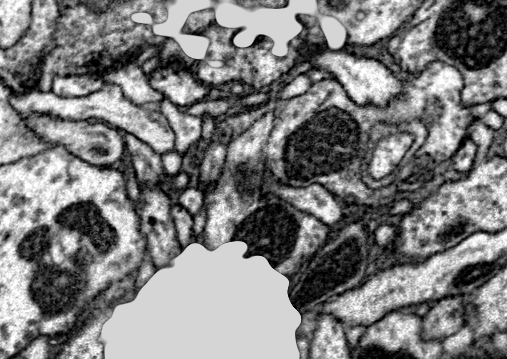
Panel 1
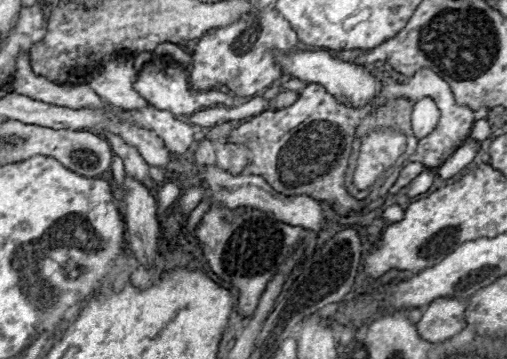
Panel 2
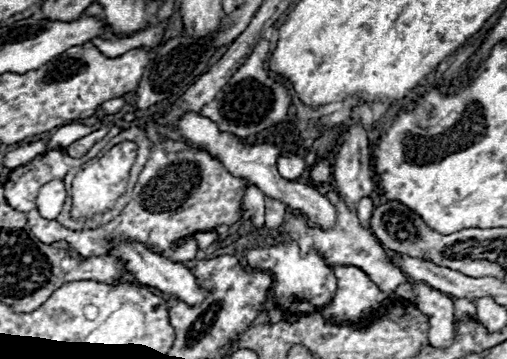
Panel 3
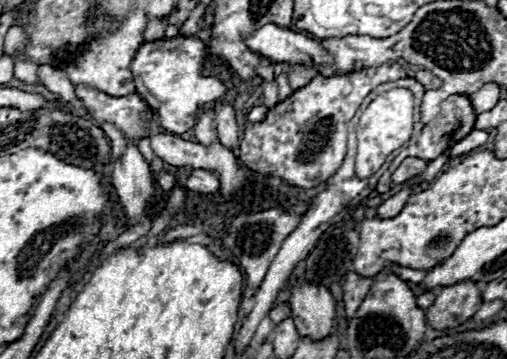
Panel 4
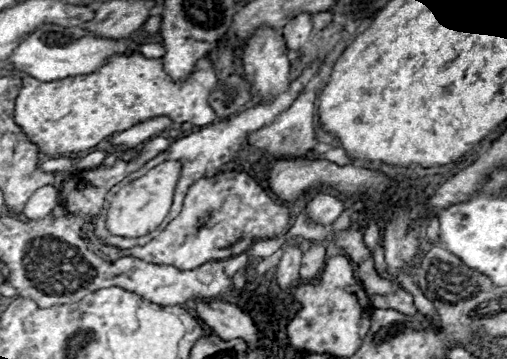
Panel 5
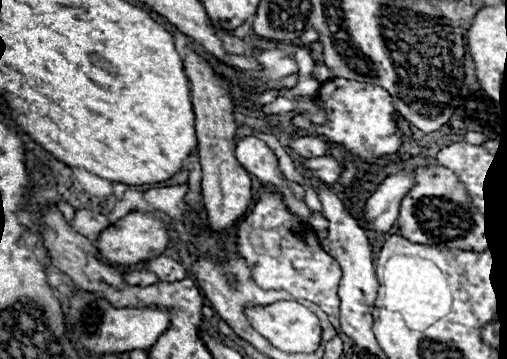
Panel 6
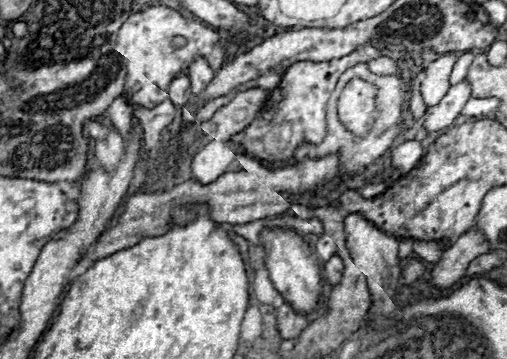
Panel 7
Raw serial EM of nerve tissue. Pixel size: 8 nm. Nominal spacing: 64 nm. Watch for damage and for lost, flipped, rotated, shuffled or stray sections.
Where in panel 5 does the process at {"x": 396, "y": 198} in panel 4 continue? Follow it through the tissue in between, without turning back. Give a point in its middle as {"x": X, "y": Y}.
{"x": 129, "y": 137}

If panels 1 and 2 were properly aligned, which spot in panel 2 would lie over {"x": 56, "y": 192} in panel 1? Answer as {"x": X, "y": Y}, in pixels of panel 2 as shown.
{"x": 45, "y": 202}

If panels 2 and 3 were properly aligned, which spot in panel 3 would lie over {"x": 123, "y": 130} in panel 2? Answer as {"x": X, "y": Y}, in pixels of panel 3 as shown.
{"x": 353, "y": 240}

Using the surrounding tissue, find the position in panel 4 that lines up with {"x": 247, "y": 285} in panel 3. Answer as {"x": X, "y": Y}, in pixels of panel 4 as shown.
{"x": 220, "y": 61}

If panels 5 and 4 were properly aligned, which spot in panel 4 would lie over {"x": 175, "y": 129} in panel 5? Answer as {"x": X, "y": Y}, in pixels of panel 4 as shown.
{"x": 375, "y": 205}

